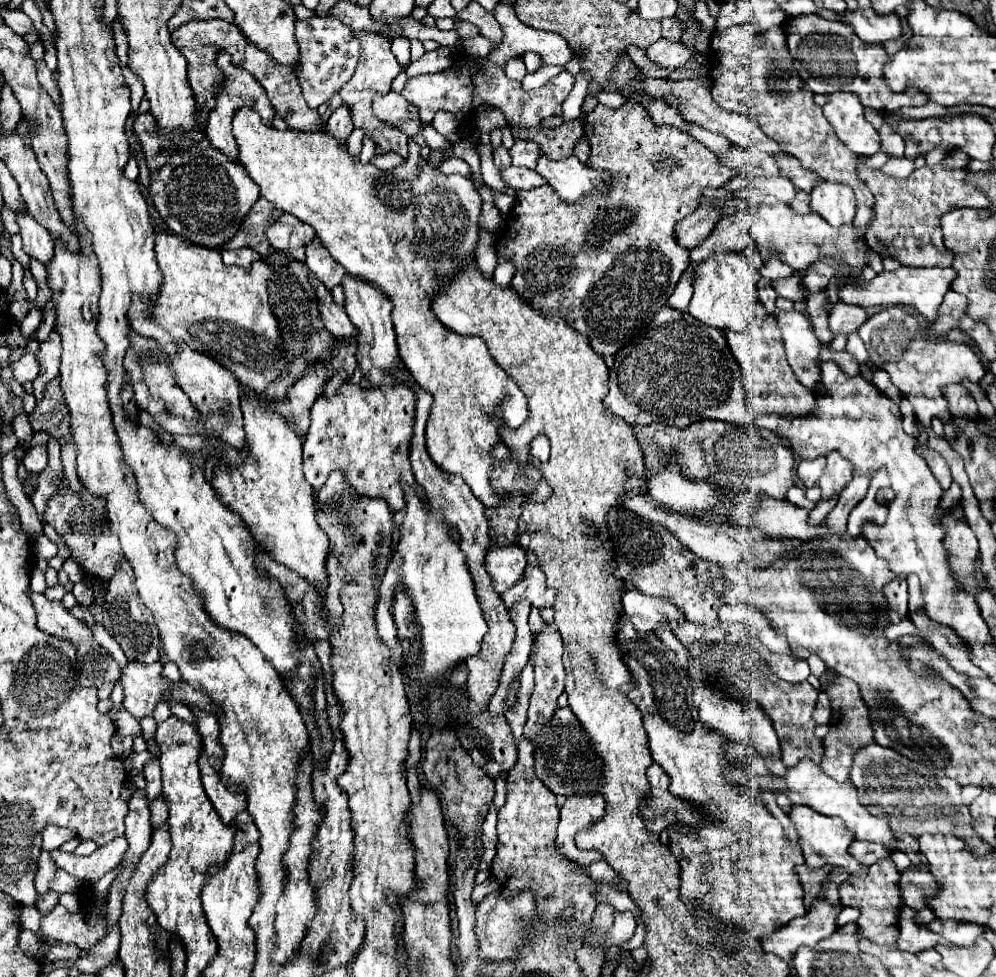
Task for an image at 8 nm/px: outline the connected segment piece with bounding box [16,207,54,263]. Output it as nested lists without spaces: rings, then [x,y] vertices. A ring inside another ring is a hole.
[[[20,207],[16,211],[16,223],[20,227],[24,251],[42,263],[48,263],[52,259],[54,241],[48,235],[48,231],[44,231],[44,227],[40,227],[36,219],[32,219],[32,213],[28,211],[28,207]]]

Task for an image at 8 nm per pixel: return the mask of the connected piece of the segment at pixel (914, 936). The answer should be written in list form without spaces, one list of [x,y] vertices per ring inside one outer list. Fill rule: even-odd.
[[[902,905],[900,909],[900,923],[898,923],[898,941],[896,947],[908,953],[918,953],[920,949],[930,949],[936,943],[946,943],[940,935],[932,933],[926,927],[920,927],[914,921],[914,913],[910,907]]]

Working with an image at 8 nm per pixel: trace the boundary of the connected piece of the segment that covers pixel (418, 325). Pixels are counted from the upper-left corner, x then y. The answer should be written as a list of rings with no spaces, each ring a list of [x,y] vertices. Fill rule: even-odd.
[[[240,107],[232,119],[232,125],[234,125],[234,137],[236,137],[236,143],[238,143],[238,161],[244,165],[244,169],[248,171],[250,179],[260,187],[260,193],[262,197],[266,197],[274,207],[282,209],[284,213],[290,213],[290,215],[296,215],[300,221],[312,225],[316,229],[316,235],[320,237],[320,241],[324,243],[324,247],[330,251],[330,255],[352,275],[358,275],[360,279],[364,281],[370,281],[374,285],[378,285],[394,303],[394,311],[392,311],[392,321],[394,321],[394,329],[396,329],[396,343],[398,343],[398,351],[400,351],[400,357],[406,365],[406,369],[412,373],[414,381],[424,387],[424,391],[428,391],[432,397],[434,397],[434,403],[432,403],[432,411],[430,411],[430,419],[428,419],[428,427],[426,427],[426,447],[428,447],[428,453],[430,453],[430,459],[446,473],[452,473],[452,475],[460,475],[468,487],[472,489],[472,493],[484,503],[484,507],[498,507],[500,503],[500,495],[494,491],[492,483],[490,483],[490,475],[494,469],[498,469],[498,459],[492,457],[492,451],[498,443],[502,443],[500,439],[500,425],[496,421],[504,421],[506,427],[514,429],[514,427],[520,427],[526,419],[528,419],[528,409],[526,409],[526,399],[524,399],[524,393],[518,389],[518,385],[514,383],[514,379],[510,375],[506,375],[494,361],[492,357],[488,355],[488,347],[484,343],[484,339],[478,341],[478,347],[474,343],[474,339],[464,339],[462,335],[456,335],[452,333],[448,327],[444,327],[432,313],[430,309],[430,301],[432,301],[432,295],[436,293],[436,289],[440,287],[444,275],[452,275],[456,269],[458,269],[458,261],[466,259],[468,255],[474,255],[474,247],[476,247],[476,237],[478,237],[478,215],[480,215],[480,205],[482,205],[482,199],[480,195],[474,191],[474,183],[468,179],[468,177],[462,177],[462,175],[442,175],[438,169],[430,167],[424,163],[424,159],[418,155],[418,153],[410,153],[406,163],[404,165],[398,165],[394,167],[392,171],[380,171],[376,169],[374,165],[362,165],[358,157],[350,155],[348,153],[348,147],[346,143],[336,143],[336,139],[332,139],[332,135],[328,135],[326,131],[316,131],[316,133],[304,133],[304,131],[294,131],[294,129],[286,129],[286,131],[278,131],[274,127],[268,127],[262,123],[260,115],[256,115],[256,111],[252,111],[250,107]]]

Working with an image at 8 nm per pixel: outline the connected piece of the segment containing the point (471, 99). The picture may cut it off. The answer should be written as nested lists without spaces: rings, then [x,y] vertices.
[[[458,51],[448,69],[408,79],[401,95],[420,109],[420,117],[424,123],[430,123],[438,109],[454,115],[460,113],[464,121],[470,123],[478,113],[478,109],[486,105],[502,111],[510,127],[528,127],[542,131],[544,127],[560,127],[560,123],[564,123],[562,101],[568,97],[572,87],[574,87],[574,77],[568,71],[562,71],[554,79],[550,79],[544,87],[534,91],[524,91],[518,81],[508,81],[502,67],[492,63],[488,57],[474,59],[472,55]]]

